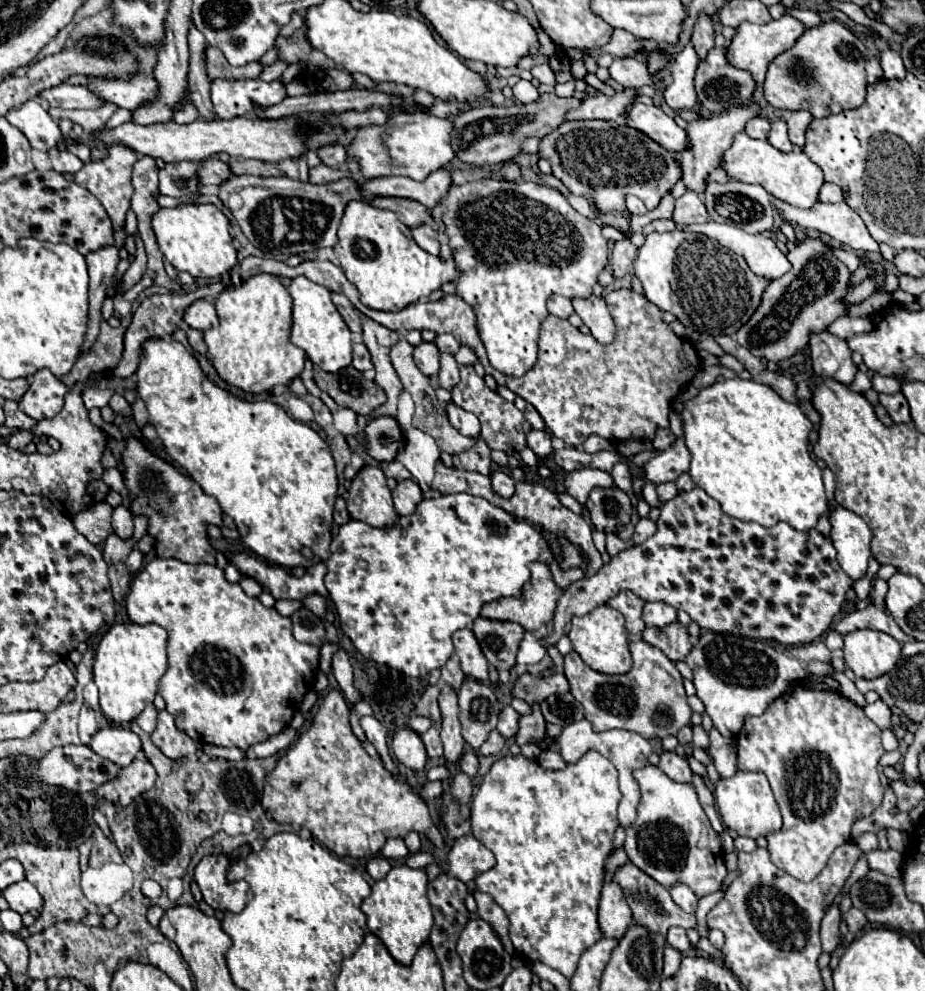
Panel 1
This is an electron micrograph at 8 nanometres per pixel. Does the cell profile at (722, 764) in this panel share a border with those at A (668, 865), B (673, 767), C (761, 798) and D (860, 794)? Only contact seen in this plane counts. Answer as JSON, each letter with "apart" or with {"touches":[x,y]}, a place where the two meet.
{"A":"apart","B":"apart","C":{"touches":[729,776]},"D":{"touches":[736,753]}}

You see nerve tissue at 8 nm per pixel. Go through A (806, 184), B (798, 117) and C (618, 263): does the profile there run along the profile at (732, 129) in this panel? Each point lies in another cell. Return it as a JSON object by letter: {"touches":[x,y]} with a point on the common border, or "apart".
{"A":{"touches":[728,147]},"B":"apart","C":"apart"}

